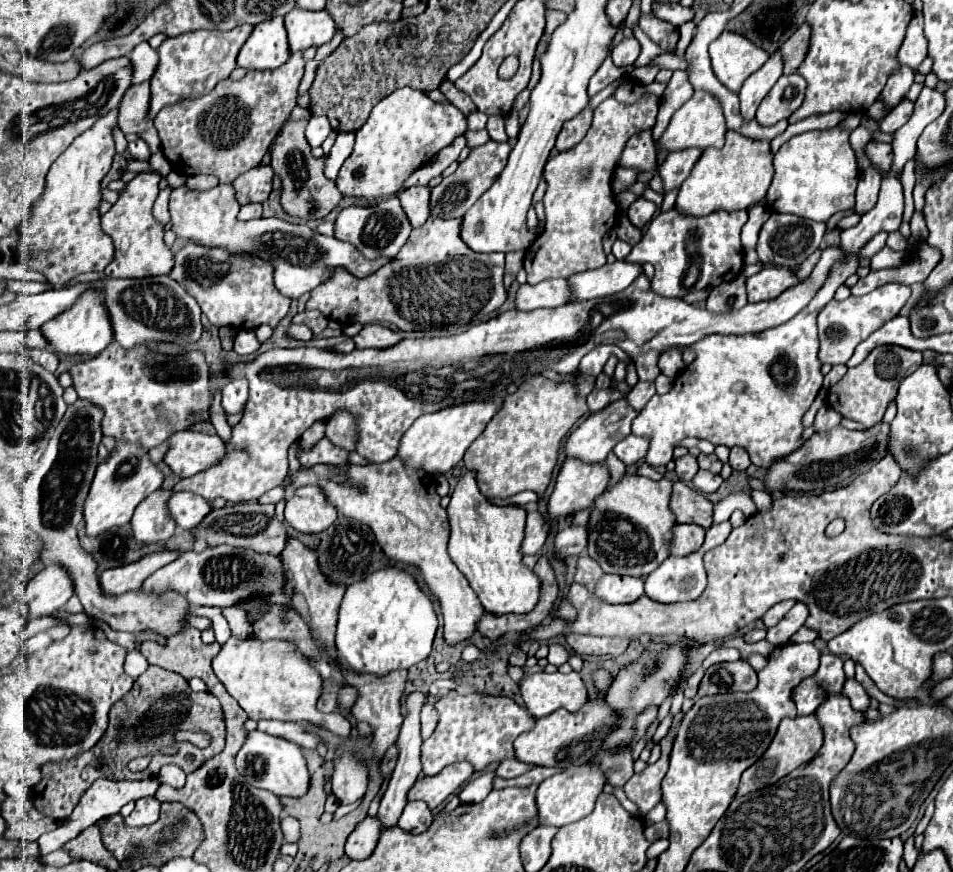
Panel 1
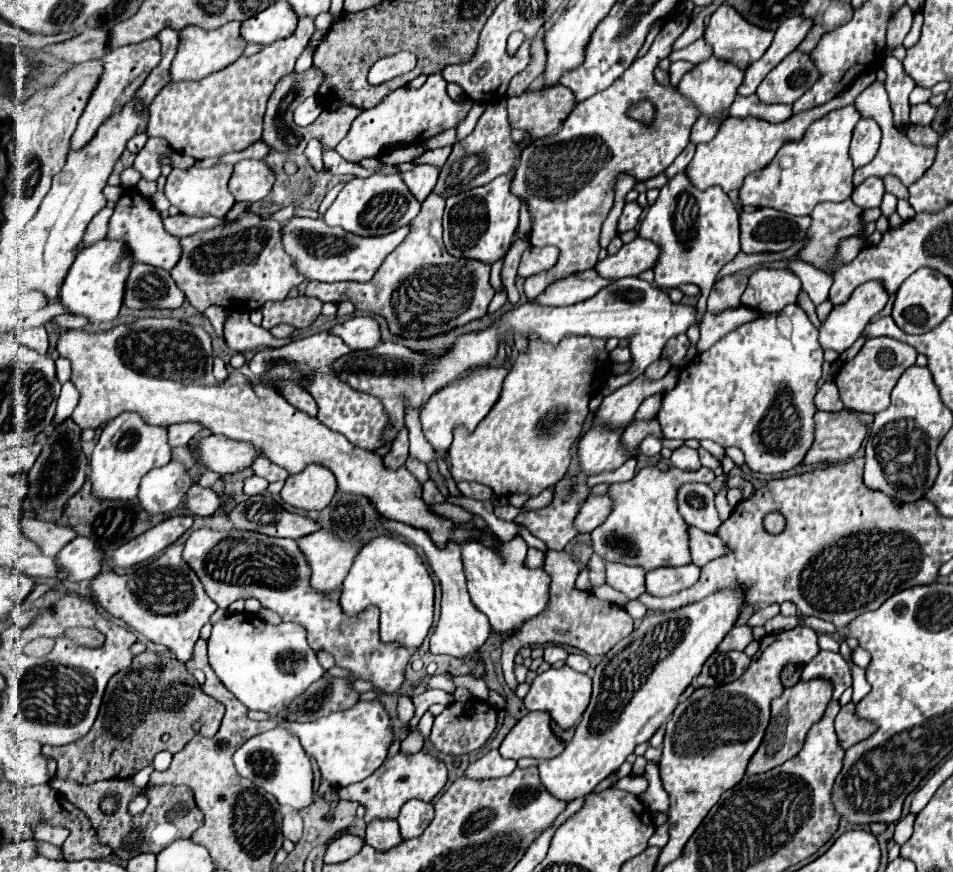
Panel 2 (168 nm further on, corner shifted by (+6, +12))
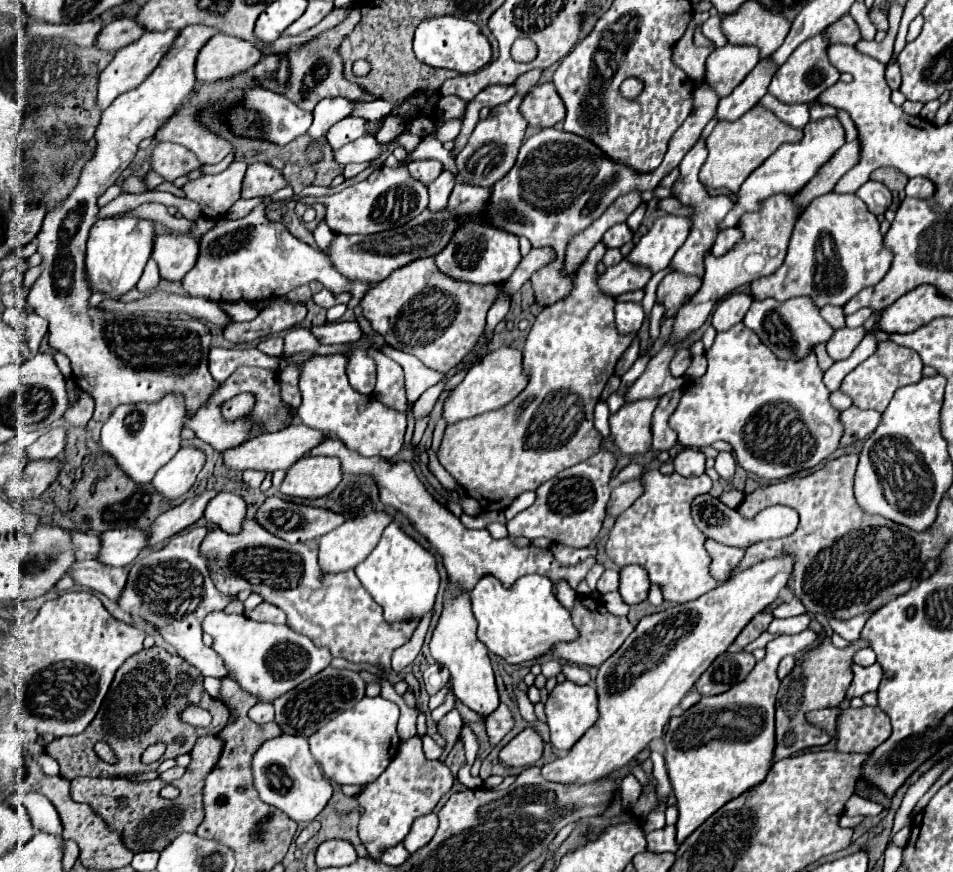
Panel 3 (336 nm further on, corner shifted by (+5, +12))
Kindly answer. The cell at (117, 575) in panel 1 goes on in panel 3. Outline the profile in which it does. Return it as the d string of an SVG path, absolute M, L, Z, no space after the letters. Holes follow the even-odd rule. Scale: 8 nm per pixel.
M210 490L200 496L192 496L192 498L184 500L180 506L174 506L168 512L160 514L154 520L154 524L150 526L150 544L164 542L164 540L172 538L174 534L186 530L194 522L198 522L204 516L204 508L208 506L208 500L212 500L212 496L216 496L216 494L218 494L218 490Z

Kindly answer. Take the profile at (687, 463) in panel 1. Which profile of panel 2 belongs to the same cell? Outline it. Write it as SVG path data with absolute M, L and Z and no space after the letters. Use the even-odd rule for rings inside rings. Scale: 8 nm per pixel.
M681 446L681 448L673 450L671 464L673 464L675 468L679 468L679 470L697 470L697 468L701 468L697 450L687 448L687 446Z

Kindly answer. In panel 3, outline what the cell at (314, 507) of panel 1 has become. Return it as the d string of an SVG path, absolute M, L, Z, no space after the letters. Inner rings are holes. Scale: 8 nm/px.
M306 456L286 472L280 492L298 498L318 498L330 494L342 480L340 460L326 456Z

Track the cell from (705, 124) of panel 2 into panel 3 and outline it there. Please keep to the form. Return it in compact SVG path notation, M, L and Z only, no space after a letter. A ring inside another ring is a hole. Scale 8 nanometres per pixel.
M762 58L744 78L744 82L730 96L720 100L716 110L718 120L738 120L742 114L754 108L758 100L768 92L768 84L776 70L778 66L772 62L772 58Z

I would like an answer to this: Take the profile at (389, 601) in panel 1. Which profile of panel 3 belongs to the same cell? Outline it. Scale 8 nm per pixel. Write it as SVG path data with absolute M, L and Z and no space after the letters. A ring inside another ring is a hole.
M392 522L376 550L356 566L356 576L360 578L366 592L382 606L384 618L388 622L420 620L434 606L434 598L440 586L440 574L436 568L436 558L426 548L422 548L414 538L410 538L398 522Z

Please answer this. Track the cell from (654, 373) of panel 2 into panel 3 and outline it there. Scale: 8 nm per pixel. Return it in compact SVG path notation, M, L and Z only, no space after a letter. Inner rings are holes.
M680 348L678 352L676 352L676 356L672 358L672 362L670 362L670 372L672 372L672 376L684 376L684 372L688 370L688 366L690 366L690 362L692 362L692 354L688 352L688 348Z

